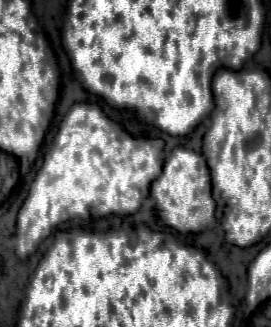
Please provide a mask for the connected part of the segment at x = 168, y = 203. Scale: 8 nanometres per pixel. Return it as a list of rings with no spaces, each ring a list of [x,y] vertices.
[[[176,147],[166,157],[162,175],[152,183],[150,195],[156,199],[156,209],[160,211],[160,223],[180,233],[200,233],[214,223],[216,201],[212,197],[210,169],[202,153],[196,153],[186,147]]]

